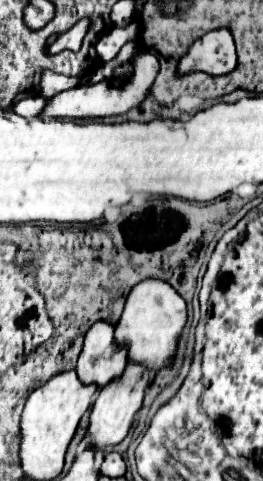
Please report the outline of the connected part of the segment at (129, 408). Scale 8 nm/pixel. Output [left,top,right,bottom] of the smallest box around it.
[88,364,150,450]

